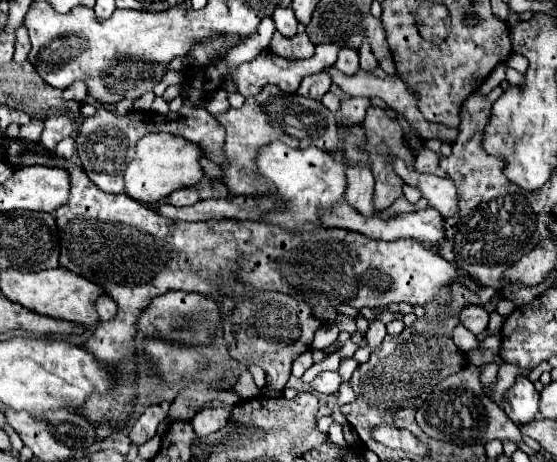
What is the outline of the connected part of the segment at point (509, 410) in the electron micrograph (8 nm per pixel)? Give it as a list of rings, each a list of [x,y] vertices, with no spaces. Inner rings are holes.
[[[517,376],[515,384],[505,392],[501,408],[515,424],[527,424],[539,412],[539,392],[529,378]]]

